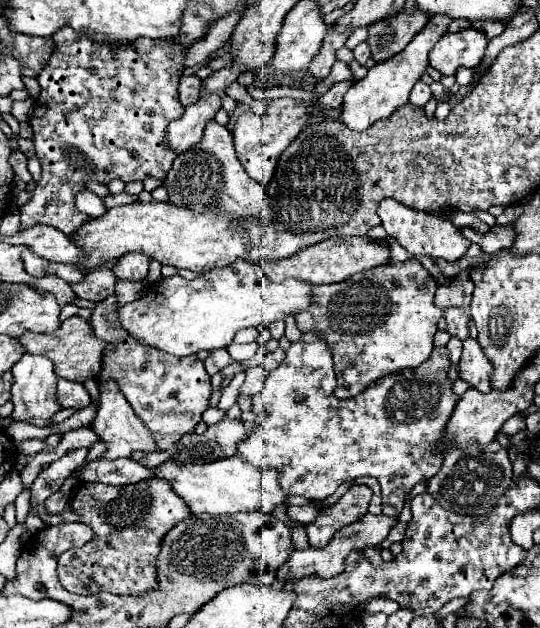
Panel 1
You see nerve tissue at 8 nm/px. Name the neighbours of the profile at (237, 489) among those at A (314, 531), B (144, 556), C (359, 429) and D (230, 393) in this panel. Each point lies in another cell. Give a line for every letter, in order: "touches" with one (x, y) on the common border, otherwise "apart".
A: apart
B: touches (174, 492)
C: touches (245, 461)
D: apart

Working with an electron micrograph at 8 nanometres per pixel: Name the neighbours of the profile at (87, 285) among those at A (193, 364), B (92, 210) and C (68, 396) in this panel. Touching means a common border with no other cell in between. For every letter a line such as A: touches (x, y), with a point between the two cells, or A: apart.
A: touches (105, 297)
B: apart
C: apart

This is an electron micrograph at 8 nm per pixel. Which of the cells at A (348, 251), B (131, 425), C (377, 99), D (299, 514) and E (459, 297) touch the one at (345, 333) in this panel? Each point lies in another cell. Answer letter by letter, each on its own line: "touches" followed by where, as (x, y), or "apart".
A: touches (350, 276)
B: apart
C: apart
D: apart
E: touches (435, 302)

